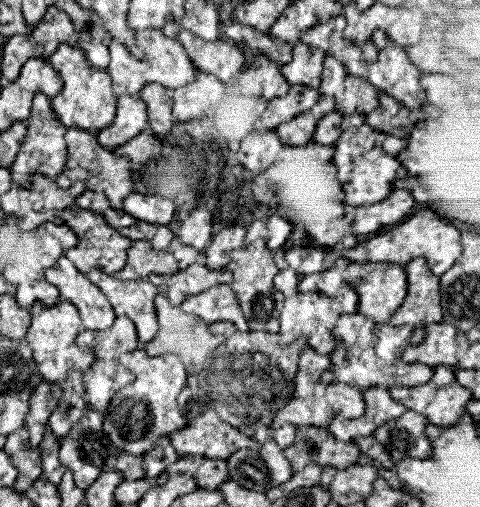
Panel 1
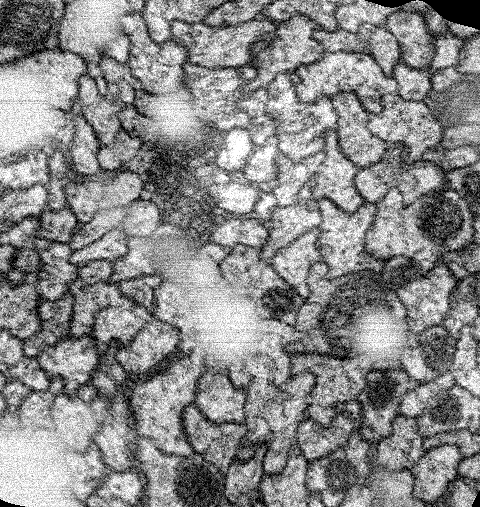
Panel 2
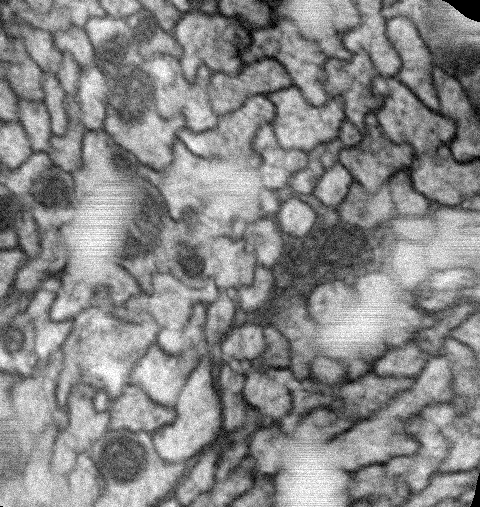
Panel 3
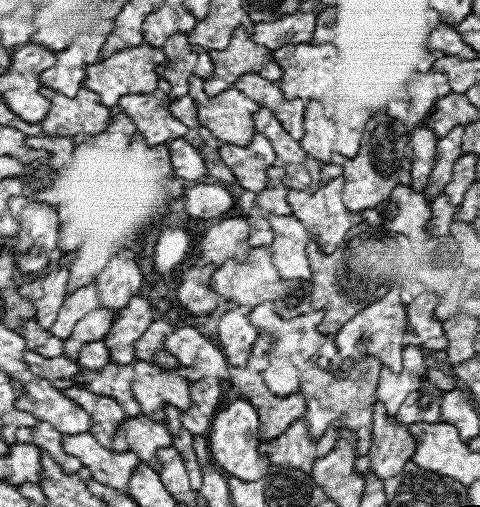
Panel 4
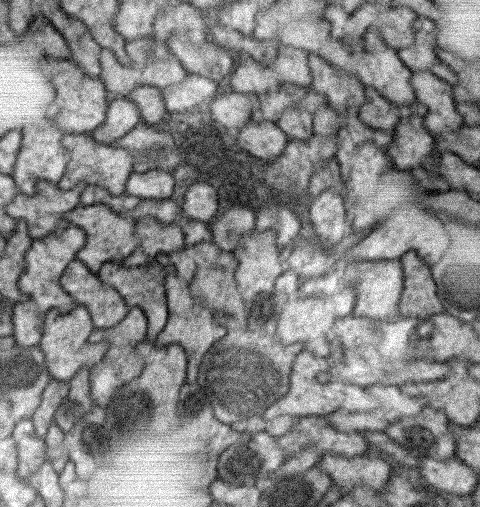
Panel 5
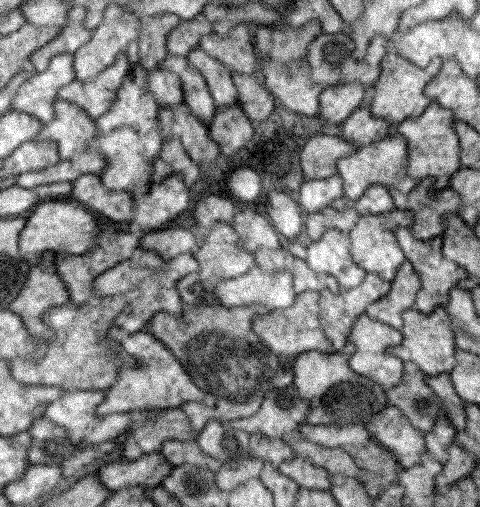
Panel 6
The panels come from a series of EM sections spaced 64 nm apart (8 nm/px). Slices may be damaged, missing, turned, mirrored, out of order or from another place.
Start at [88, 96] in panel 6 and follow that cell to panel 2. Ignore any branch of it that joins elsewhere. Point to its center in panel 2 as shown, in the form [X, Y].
[56, 314]

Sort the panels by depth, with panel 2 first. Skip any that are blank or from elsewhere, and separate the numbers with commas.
2, 1, 5, 3, 4, 6

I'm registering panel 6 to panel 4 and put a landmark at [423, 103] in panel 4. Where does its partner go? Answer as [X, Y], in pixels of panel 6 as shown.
[393, 441]

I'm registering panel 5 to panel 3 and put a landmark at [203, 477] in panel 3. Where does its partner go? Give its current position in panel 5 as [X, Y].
[453, 198]

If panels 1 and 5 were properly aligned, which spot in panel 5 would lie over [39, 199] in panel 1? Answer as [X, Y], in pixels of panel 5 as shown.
[45, 205]

